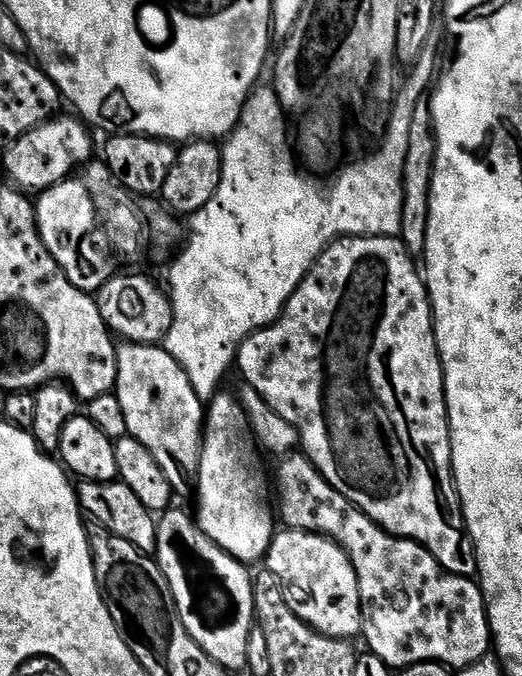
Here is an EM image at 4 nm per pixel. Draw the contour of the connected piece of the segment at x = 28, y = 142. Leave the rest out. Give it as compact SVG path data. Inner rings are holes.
M69 114L57 115L55 118L47 120L44 124L40 124L34 130L30 130L30 134L22 134L22 138L18 138L18 142L14 142L12 147L3 153L4 168L8 171L8 176L15 187L23 190L28 194L39 194L44 192L50 186L61 184L63 180L69 179L73 175L75 168L80 168L92 156L92 136L89 125L75 115Z

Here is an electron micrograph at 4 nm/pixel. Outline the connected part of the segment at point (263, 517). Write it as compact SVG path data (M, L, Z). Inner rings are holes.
M224 395L213 396L206 408L204 445L200 455L200 473L196 476L194 493L194 501L196 500L194 519L206 534L206 538L213 540L222 550L226 550L226 554L230 554L241 564L252 566L255 560L263 561L267 557L272 538L278 531L278 520L274 515L273 505L272 508L268 505L270 472L268 476L263 462L260 461L262 452L257 445L256 437L252 435L252 428L248 424L244 408L235 395L233 397Z

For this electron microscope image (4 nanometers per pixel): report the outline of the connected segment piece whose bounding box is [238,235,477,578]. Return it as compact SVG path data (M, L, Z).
M346 236L336 240L333 244L329 244L324 249L322 255L316 260L313 266L306 274L306 278L298 286L298 290L294 290L292 297L286 302L286 306L282 310L282 314L266 328L259 328L255 334L248 336L242 342L240 354L238 357L238 372L244 375L244 380L249 384L251 391L255 395L261 396L266 403L273 408L278 414L282 414L282 418L286 418L286 422L290 422L290 426L294 426L294 430L298 430L300 435L300 448L302 452L308 455L308 460L315 471L322 474L322 478L326 478L326 482L330 482L330 486L334 486L334 490L338 490L338 494L342 494L347 498L358 510L362 510L369 518L378 526L382 526L391 536L401 536L404 540L413 540L416 544L423 546L432 557L444 567L447 572L452 572L455 576L466 576L469 578L477 575L476 571L476 547L472 544L472 540L468 536L468 528L464 524L464 515L462 514L462 506L460 499L456 493L456 481L452 479L452 439L450 438L450 426L448 425L448 407L446 406L446 398L444 397L444 367L440 361L440 351L436 345L436 325L432 318L432 300L428 296L428 286L422 275L421 269L412 261L412 256L408 253L408 248L403 244L403 239L394 236Z

